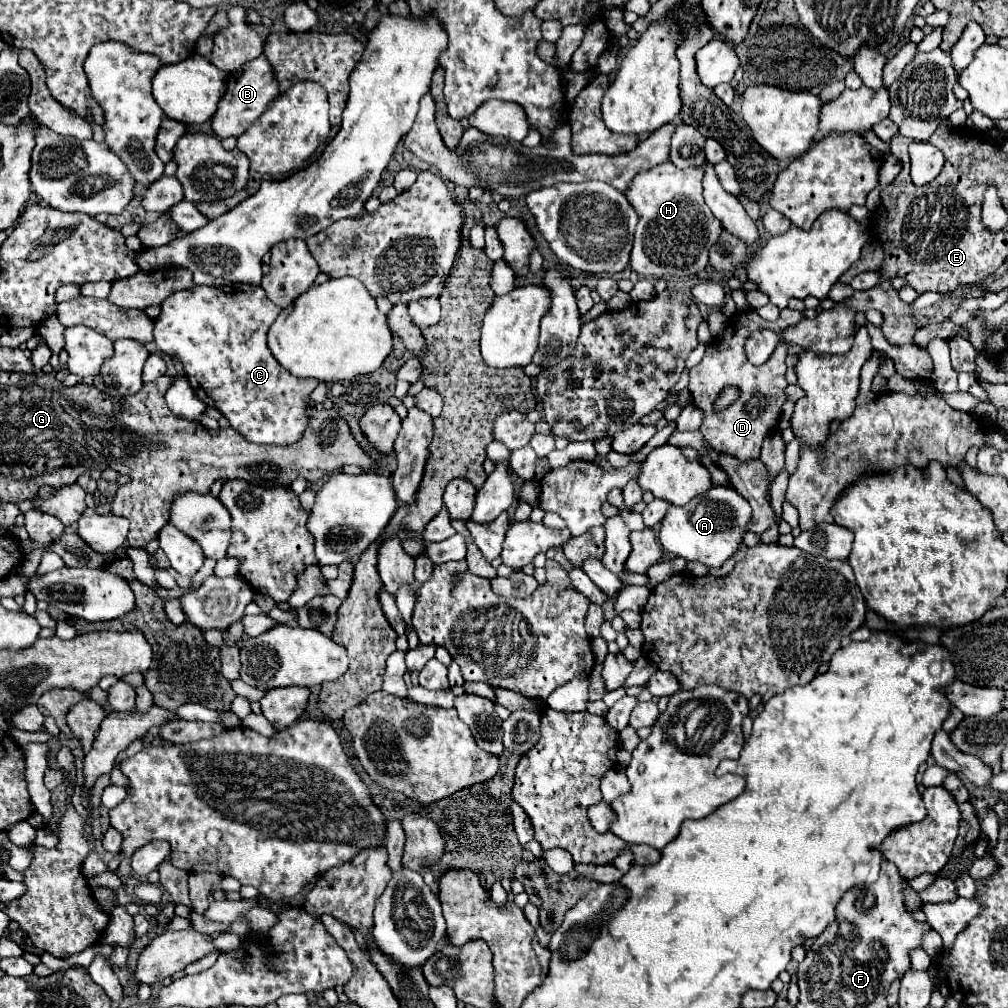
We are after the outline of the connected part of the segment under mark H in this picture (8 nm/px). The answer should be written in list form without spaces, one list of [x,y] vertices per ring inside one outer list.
[[[669,161],[641,171],[625,191],[631,207],[639,215],[631,269],[645,277],[687,277],[697,275],[707,265],[709,247],[723,231],[701,195],[701,167],[677,169]]]

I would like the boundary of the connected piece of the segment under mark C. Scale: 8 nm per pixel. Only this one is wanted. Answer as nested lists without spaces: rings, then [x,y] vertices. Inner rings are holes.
[[[225,285],[225,287],[193,287],[177,291],[161,305],[161,313],[155,319],[155,345],[167,353],[177,355],[185,367],[185,377],[193,385],[193,391],[207,407],[219,409],[245,439],[251,443],[291,445],[301,439],[307,421],[307,399],[319,381],[297,379],[283,369],[267,347],[267,331],[277,319],[281,309],[269,301],[267,293],[255,285]]]

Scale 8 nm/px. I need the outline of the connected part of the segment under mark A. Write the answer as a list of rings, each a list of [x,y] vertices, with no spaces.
[[[715,487],[705,497],[695,497],[689,505],[667,511],[659,529],[659,543],[665,551],[687,561],[699,561],[707,567],[721,567],[725,559],[739,551],[747,523],[751,521],[749,503],[729,487]]]

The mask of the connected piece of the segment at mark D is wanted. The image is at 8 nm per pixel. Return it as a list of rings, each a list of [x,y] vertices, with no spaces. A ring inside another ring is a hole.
[[[745,309],[735,313],[735,317],[731,317],[727,321],[727,327],[721,335],[717,335],[705,349],[705,357],[703,361],[689,371],[689,385],[687,389],[693,395],[693,405],[699,407],[703,411],[703,423],[701,423],[701,433],[703,437],[717,445],[717,449],[721,449],[723,453],[729,453],[733,457],[737,457],[739,461],[751,461],[759,457],[761,451],[761,443],[763,439],[775,431],[779,415],[781,415],[781,405],[787,401],[785,397],[785,357],[789,351],[789,343],[781,341],[777,345],[777,351],[773,351],[771,359],[767,361],[767,365],[755,367],[749,365],[745,351],[743,351],[743,343],[745,337],[749,337],[749,333],[769,327],[771,331],[783,331],[795,323],[799,323],[803,319],[803,313],[793,311],[793,309],[783,309],[777,321],[765,321],[757,315],[757,311],[753,309]],[[725,387],[737,387],[739,389],[739,397],[723,411],[715,411],[715,401],[721,395],[721,391]]]

